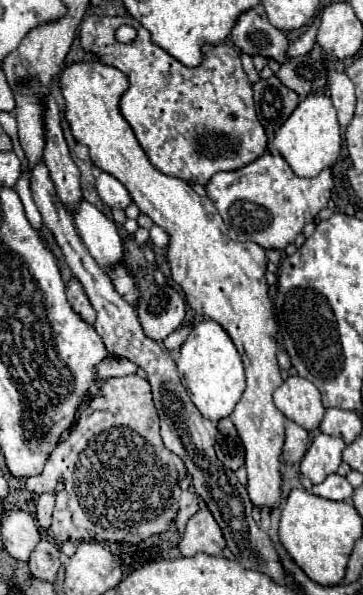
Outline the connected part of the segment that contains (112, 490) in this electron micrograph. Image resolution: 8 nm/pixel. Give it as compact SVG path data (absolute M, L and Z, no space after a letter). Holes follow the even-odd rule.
M130 375L108 379L108 385L82 411L76 427L56 445L44 471L26 479L26 489L36 495L44 491L56 495L50 531L58 543L140 543L170 527L178 511L178 481L184 475L186 467L182 459L162 445L150 383L138 375ZM58 477L66 481L62 491L56 491Z

